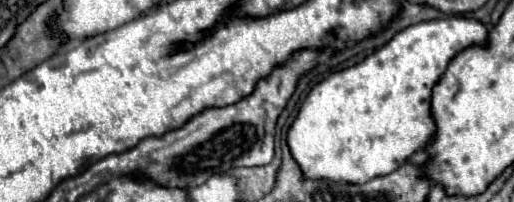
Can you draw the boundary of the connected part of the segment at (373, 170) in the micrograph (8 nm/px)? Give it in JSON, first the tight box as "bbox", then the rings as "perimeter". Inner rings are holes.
{"bbox":[287,16,487,184],"perimeter":[[[447,16],[429,22],[419,22],[397,32],[385,46],[377,48],[363,62],[333,72],[325,80],[315,84],[287,132],[291,156],[299,164],[303,178],[363,184],[371,178],[385,176],[397,170],[413,152],[423,150],[435,134],[435,122],[429,108],[431,88],[445,72],[449,60],[471,44],[485,44],[485,38],[487,28],[473,18]]]}

